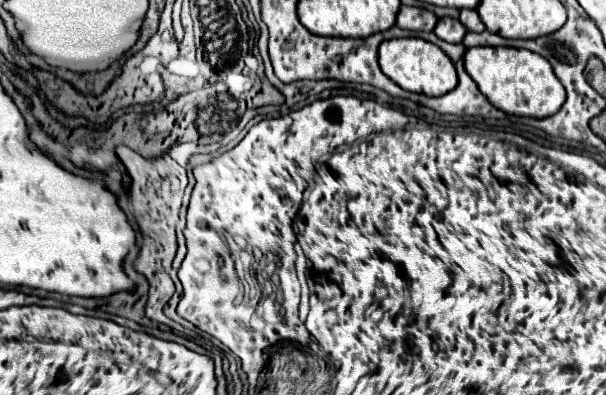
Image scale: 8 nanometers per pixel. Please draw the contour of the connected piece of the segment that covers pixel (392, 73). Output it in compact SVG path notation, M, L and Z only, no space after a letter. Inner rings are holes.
M408 37L408 39L390 39L382 41L378 49L378 63L386 77L390 77L396 85L400 85L406 91L422 93L428 97L440 97L450 93L458 85L458 75L454 69L454 63L450 57L436 47L434 43L428 43L424 39Z

